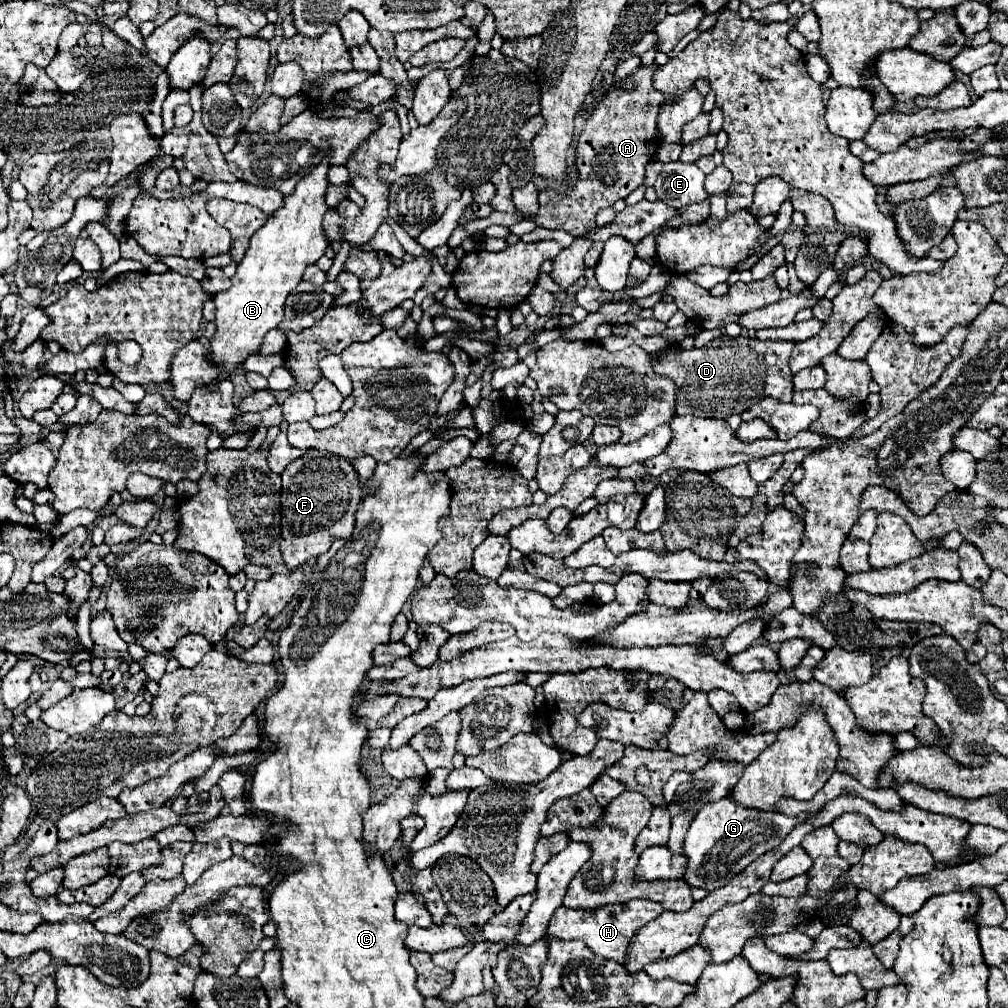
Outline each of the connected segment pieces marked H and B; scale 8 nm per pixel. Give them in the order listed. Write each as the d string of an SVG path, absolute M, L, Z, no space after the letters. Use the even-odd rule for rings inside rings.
M631 899L627 903L599 907L595 911L575 911L575 909L567 909L561 905L555 911L555 915L551 917L547 935L555 937L559 941L583 941L595 955L623 963L633 931L637 931L639 927L643 927L645 923L649 923L651 919L655 919L661 913L663 913L663 907L659 903L647 901L647 899Z
M323 157L323 161L295 185L293 193L283 197L283 207L269 215L267 223L249 239L249 249L237 265L237 273L231 277L233 287L215 295L217 331L209 345L209 357L213 363L223 365L217 379L227 379L247 355L259 351L265 333L283 321L285 297L299 285L305 267L315 263L329 247L323 229L323 215L329 211L325 203L329 167L329 157Z

